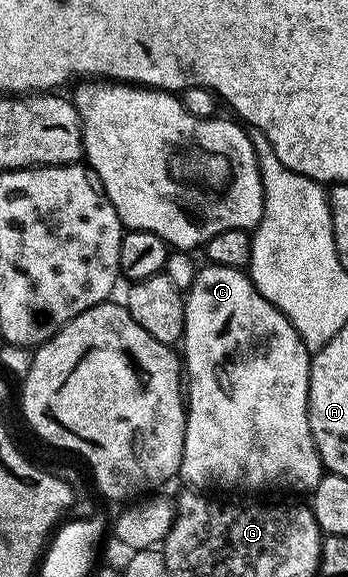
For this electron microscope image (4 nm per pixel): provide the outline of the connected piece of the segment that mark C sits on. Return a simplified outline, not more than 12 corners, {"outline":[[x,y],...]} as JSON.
{"outline":[[250,274],[185,293],[184,484],[314,492],[311,355]]}

